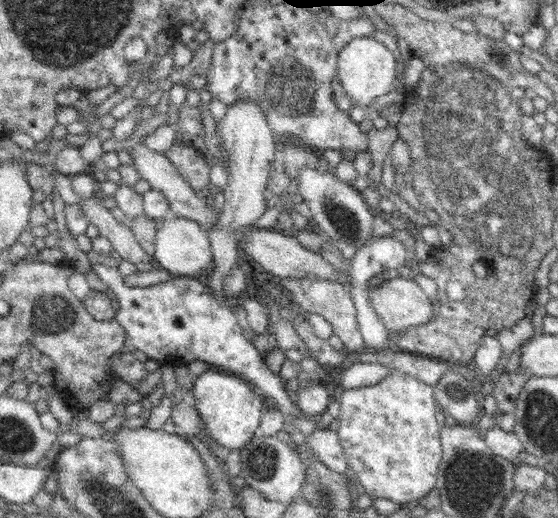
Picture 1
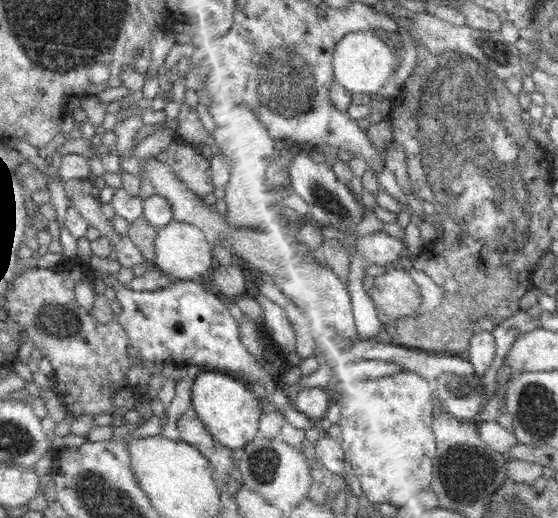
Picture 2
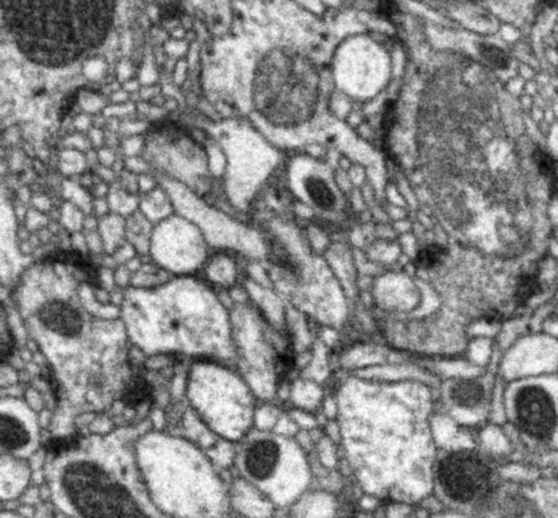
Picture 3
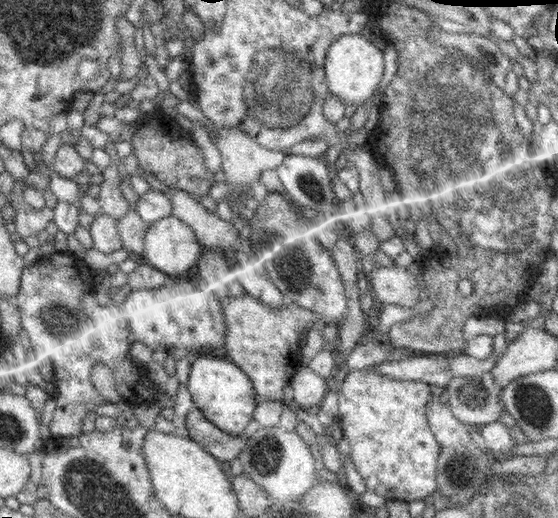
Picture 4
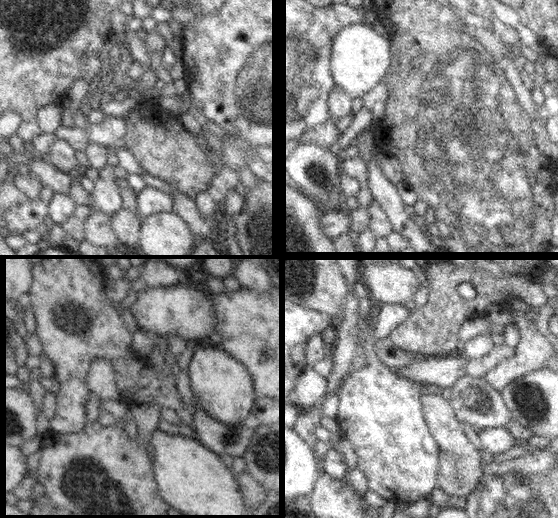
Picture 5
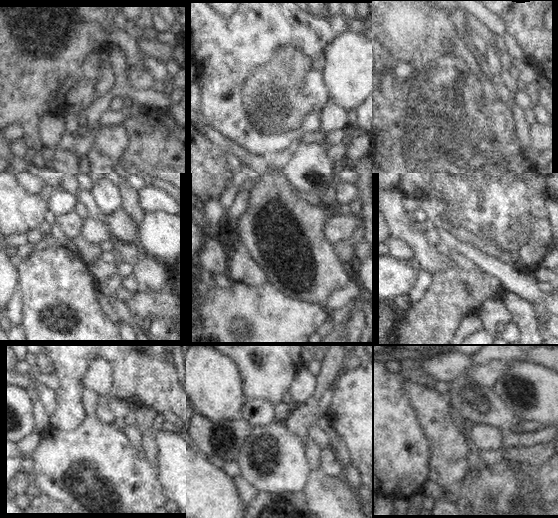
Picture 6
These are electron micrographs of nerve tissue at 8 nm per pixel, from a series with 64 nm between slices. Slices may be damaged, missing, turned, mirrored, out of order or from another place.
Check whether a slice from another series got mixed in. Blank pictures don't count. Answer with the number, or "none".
none

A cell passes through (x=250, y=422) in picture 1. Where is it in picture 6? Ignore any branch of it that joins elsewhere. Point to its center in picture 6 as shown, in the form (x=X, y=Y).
(x=210, y=381)

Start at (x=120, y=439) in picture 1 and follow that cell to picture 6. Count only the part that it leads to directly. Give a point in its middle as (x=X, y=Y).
(x=190, y=487)

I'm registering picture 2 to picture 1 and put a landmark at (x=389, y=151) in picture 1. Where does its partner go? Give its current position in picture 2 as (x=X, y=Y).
(x=387, y=146)

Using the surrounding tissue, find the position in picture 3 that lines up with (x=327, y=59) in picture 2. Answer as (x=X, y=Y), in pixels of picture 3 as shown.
(x=329, y=64)

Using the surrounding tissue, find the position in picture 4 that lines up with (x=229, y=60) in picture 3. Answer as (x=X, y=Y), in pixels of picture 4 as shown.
(x=225, y=61)

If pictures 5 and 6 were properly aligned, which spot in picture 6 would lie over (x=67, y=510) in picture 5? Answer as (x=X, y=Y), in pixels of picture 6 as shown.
(x=68, y=508)

